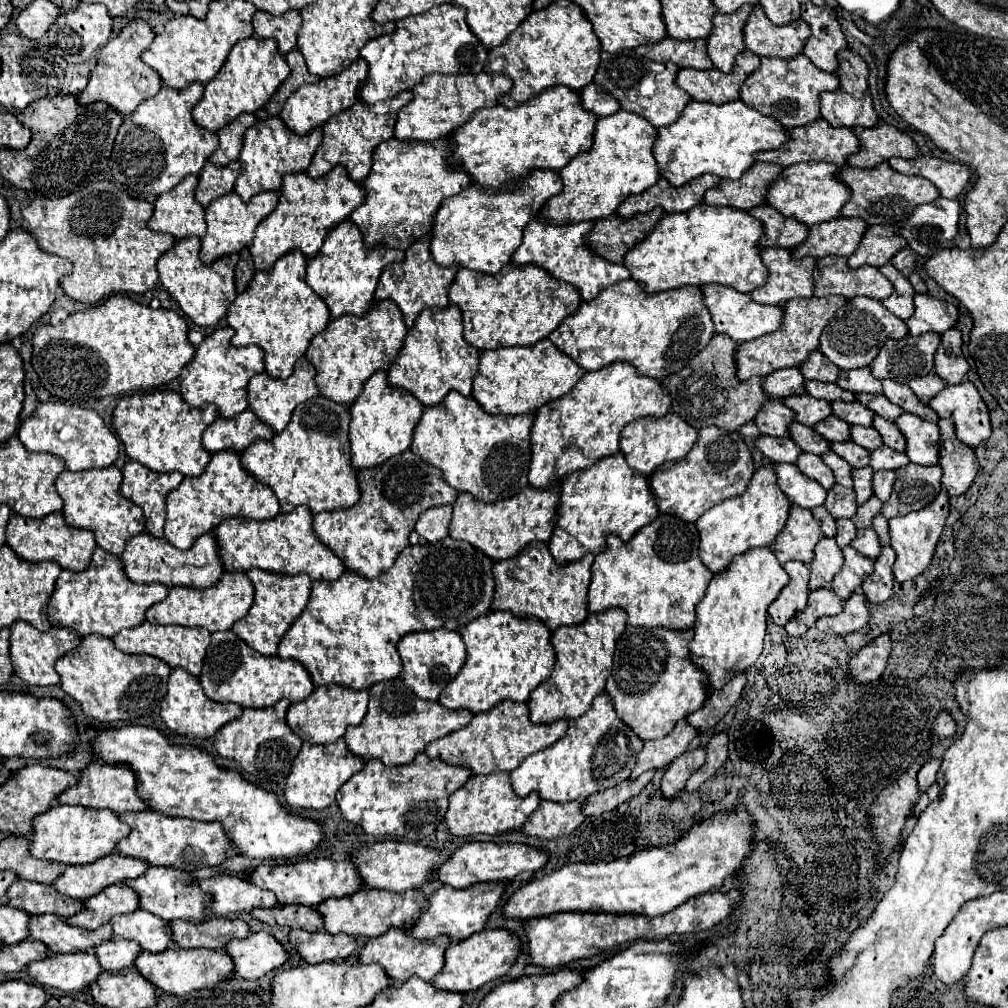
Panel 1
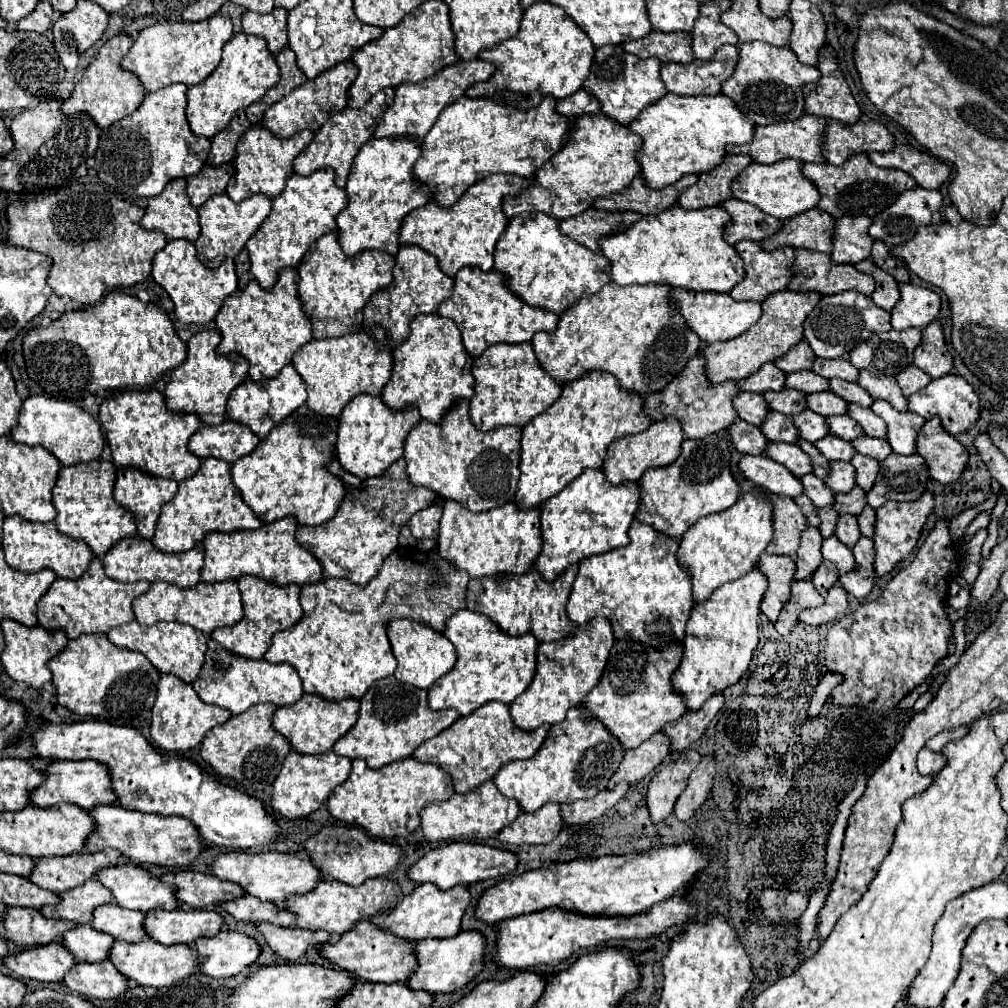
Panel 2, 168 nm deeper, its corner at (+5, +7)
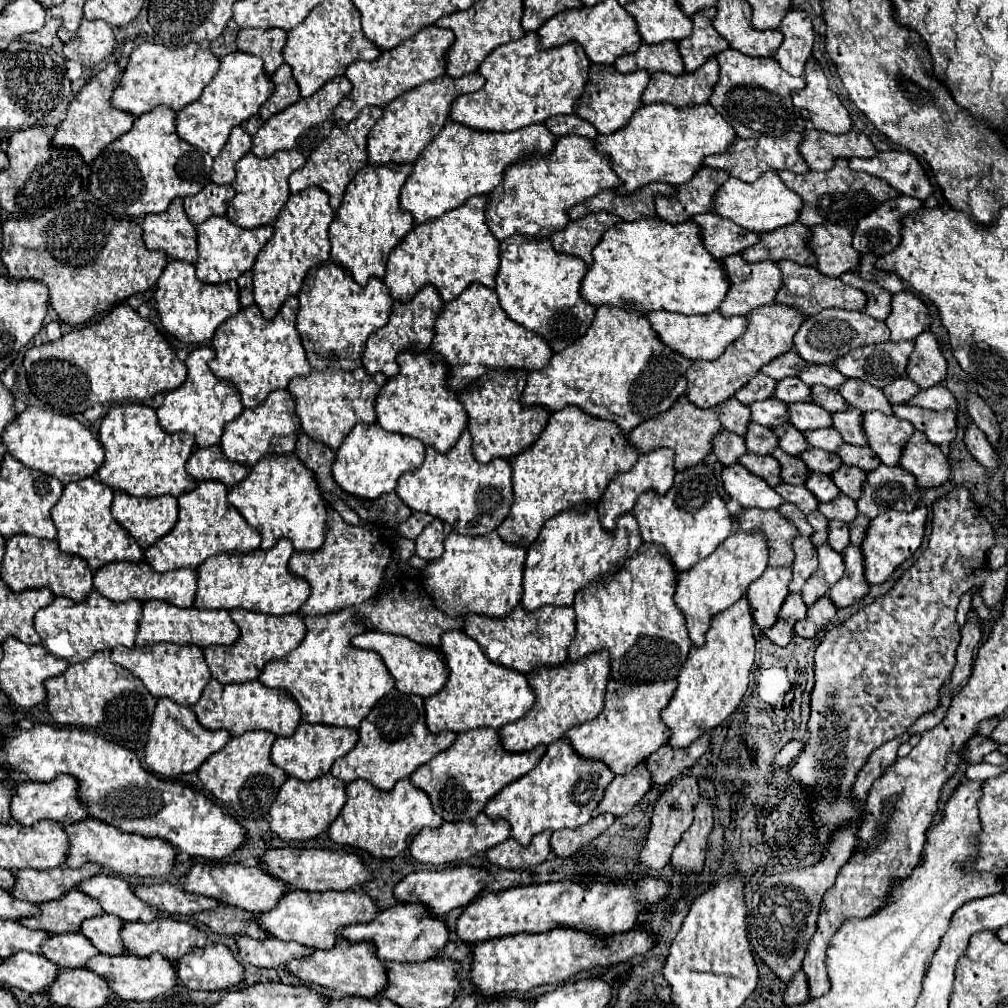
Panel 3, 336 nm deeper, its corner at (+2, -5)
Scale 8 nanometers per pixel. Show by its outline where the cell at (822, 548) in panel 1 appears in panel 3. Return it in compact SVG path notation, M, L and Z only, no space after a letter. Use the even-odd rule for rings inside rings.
M805 536L793 538L791 548L795 552L795 562L793 562L793 580L789 584L789 592L801 592L811 572L815 572L817 554L815 554L815 548L811 546L811 540Z

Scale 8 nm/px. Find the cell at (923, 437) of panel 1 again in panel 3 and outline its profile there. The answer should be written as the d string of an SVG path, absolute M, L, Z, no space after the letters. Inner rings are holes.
M867 412L863 414L863 432L869 448L879 456L879 460L887 466L897 466L899 454L915 428L907 420Z

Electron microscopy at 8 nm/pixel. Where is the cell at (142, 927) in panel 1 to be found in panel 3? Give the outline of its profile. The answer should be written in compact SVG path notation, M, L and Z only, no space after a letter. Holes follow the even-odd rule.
M101 914L83 920L79 932L89 938L101 954L123 954L125 950L123 942L119 942L119 926L123 926L123 920L113 914Z

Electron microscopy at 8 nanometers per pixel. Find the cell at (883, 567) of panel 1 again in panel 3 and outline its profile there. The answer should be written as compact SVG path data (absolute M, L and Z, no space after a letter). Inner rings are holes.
M847 546L843 550L845 562L845 576L829 588L829 598L835 602L837 608L851 606L855 600L863 598L869 590L867 580L863 578L863 558L857 546Z

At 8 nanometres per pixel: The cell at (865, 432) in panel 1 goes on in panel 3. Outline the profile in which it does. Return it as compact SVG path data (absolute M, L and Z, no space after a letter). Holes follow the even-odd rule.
M821 428L821 430L807 430L805 440L809 446L813 448L821 448L827 452L835 452L843 442L839 442L839 434L835 434L835 430L831 428Z

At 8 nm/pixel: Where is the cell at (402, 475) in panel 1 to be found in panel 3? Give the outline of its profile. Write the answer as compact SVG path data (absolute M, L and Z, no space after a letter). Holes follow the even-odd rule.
M329 502L325 505L325 544L317 552L293 552L289 560L289 572L307 580L311 586L309 600L297 612L301 618L339 612L373 598L381 586L383 570L391 562L393 550L389 548L389 540L381 538L377 532L357 532L357 526L349 526L343 518L339 518Z

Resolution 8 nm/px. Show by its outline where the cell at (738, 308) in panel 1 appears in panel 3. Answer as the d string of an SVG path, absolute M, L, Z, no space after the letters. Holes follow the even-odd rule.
M651 312L645 314L651 328L655 330L657 338L671 348L673 352L691 358L691 360L713 360L723 354L723 350L743 334L743 328L747 328L747 318L743 316L731 316L723 318L719 312L711 312L705 316L685 316L685 314L675 314L675 312Z

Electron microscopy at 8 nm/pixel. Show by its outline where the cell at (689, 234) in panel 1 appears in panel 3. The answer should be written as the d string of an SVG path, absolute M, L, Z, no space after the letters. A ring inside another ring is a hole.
M659 218L619 222L603 234L593 250L593 266L581 280L581 296L595 308L617 306L623 310L667 310L679 314L711 314L727 292L727 274L703 248L699 226L693 222L667 224Z

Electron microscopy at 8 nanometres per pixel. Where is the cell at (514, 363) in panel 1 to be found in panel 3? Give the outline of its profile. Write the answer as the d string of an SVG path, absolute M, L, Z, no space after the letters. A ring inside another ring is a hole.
M489 374L479 382L479 386L469 386L463 394L459 394L459 402L465 406L471 432L473 456L477 462L487 464L493 458L513 458L519 452L525 452L541 434L543 426L549 420L549 412L545 408L525 408L521 404L525 374Z

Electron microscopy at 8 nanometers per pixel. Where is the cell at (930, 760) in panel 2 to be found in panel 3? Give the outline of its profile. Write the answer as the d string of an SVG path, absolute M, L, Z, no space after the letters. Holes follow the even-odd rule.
M973 736L971 740L969 740L969 748L965 748L963 750L963 760L969 760L969 764L977 764L977 762L981 762L983 760L983 756L987 754L987 752L991 752L991 750L997 750L997 744L989 738L989 736Z

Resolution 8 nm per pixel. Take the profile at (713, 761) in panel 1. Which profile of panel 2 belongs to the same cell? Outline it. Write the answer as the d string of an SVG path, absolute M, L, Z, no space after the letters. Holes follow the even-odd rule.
M714 754L702 756L700 764L688 778L686 790L680 794L680 798L674 806L674 812L682 822L688 820L694 814L694 810L700 808L700 804L708 798L714 774L716 774L716 756Z

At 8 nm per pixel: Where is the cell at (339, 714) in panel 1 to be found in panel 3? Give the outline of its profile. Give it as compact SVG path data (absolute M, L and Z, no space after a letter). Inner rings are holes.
M299 724L291 738L277 738L271 748L271 762L285 770L287 776L311 782L327 774L333 762L345 756L357 744L357 730L353 728L333 728L325 724Z

